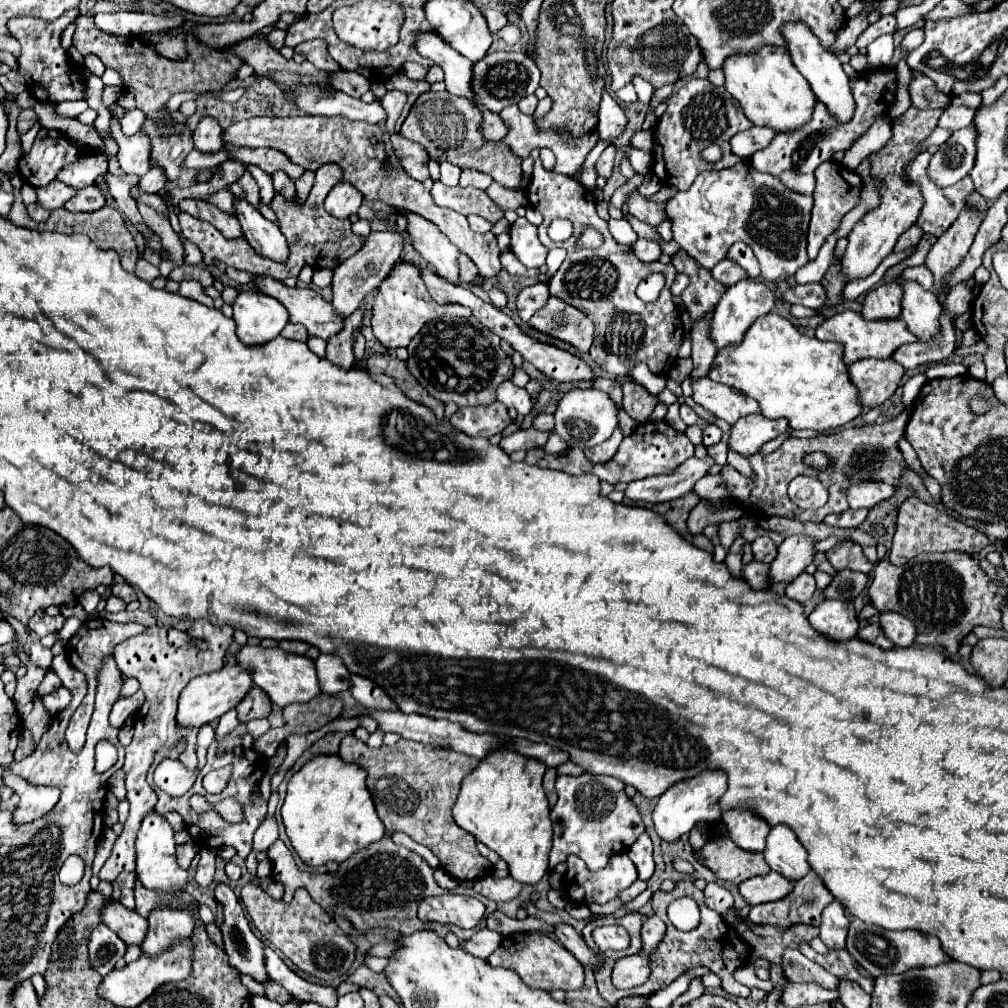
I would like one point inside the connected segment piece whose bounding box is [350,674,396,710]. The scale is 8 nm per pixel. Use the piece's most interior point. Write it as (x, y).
(366, 693)

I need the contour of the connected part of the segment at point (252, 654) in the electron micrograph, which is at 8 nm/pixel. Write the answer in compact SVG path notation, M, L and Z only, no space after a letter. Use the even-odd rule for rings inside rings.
M242 646L236 654L236 664L240 668L252 672L252 680L258 688L262 688L272 704L284 708L294 702L310 702L314 696L320 694L318 678L316 678L316 666L310 658L284 652L280 648L262 648L262 646Z

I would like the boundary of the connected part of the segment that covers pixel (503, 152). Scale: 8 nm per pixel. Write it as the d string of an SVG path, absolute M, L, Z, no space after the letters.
M430 90L426 94L420 94L406 122L402 124L400 134L412 142L422 144L430 158L434 158L436 162L450 162L458 168L472 168L490 174L496 182L500 182L506 188L514 190L522 178L522 160L504 142L484 140L482 110L470 100L456 98L448 92Z

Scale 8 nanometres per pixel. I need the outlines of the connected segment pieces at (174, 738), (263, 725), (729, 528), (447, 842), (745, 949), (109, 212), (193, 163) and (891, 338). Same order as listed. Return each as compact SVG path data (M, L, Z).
M196 620L188 628L188 636L194 640L206 642L206 650L198 650L196 646L168 646L166 628L154 626L148 628L144 634L130 638L128 642L122 642L116 646L116 664L122 676L132 676L140 682L140 690L146 694L146 702L140 708L140 712L134 716L134 738L130 746L126 746L126 760L124 760L124 772L126 772L126 790L128 790L128 802L130 802L130 816L124 822L124 830L118 836L114 850L110 858L104 862L100 870L100 880L114 882L120 872L134 872L136 868L136 832L140 828L142 818L154 810L157 802L157 795L150 789L146 782L146 774L150 764L154 762L154 756L160 748L174 748L180 740L184 740L184 752L180 754L179 760L190 770L196 772L196 730L180 730L176 726L176 702L182 692L182 688L200 674L216 672L224 666L224 652L232 644L234 630L230 626L214 626L204 620Z
M260 718L260 720L250 720L246 726L248 726L248 732L254 738L258 738L258 736L262 736L270 728L270 722L268 722L268 718Z
M744 518L720 524L720 542L724 548L730 548L732 542L736 540L736 522L744 522Z
M348 734L342 740L338 754L346 762L358 764L360 768L364 768L368 772L366 786L372 794L376 812L378 812L380 820L384 822L386 832L390 832L390 834L392 832L404 832L412 840L416 840L418 844L424 844L426 848L430 848L438 856L440 868L460 882L462 880L476 880L476 878L490 874L492 864L484 856L480 856L480 852L476 850L476 840L468 832L464 832L452 818L452 806L458 798L460 782L466 778L466 774L472 772L472 768L476 768L480 764L480 760L466 756L466 754L456 754L452 750L440 750L440 748L434 748L434 746L412 742L412 740L398 740L394 746L380 746L380 748L370 750L364 742L354 738L352 734Z
M684 880L684 882L678 882L676 890L666 894L666 892L654 892L652 896L652 908L654 910L660 910L660 912L666 912L668 904L682 898L682 896L690 896L698 902L700 906L700 912L702 912L702 918L700 918L700 926L696 926L692 932L682 932L678 928L674 928L674 924L670 920L666 920L666 934L664 938L660 940L660 944L656 946L656 950L652 954L656 954L656 962L650 964L650 978L646 984L638 986L638 988L632 988L632 990L618 990L614 984L612 984L612 968L614 968L614 962L622 956L630 956L630 954L638 954L642 950L642 940L640 940L640 922L634 922L634 914L626 914L626 916L606 916L606 918L598 918L598 920L590 920L584 930L582 930L582 936L586 940L586 944L592 948L592 950L598 950L596 948L596 942L592 938L592 932L594 928L598 926L606 926L606 924L624 924L630 938L632 938L632 944L630 948L622 950L622 952L604 952L606 954L606 966L604 970L596 970L596 984L598 984L598 990L600 990L600 996L606 998L610 1004L616 1004L620 998L624 996L648 996L656 990L662 990L666 988L668 984L672 984L682 972L686 972L688 968L694 968L694 966L706 966L708 970L712 970L720 980L722 980L722 990L726 990L728 994L732 996L750 996L750 988L746 988L744 984L736 982L734 978L734 970L738 970L742 964L746 964L746 960L750 958L750 946L742 940L742 936L714 910L710 910L706 904L704 904L704 894L702 890L698 890L690 880Z
M104 206L102 210L96 210L92 214L72 214L64 208L58 208L50 214L50 218L44 222L44 228L42 230L50 230L50 232L62 232L62 234L86 234L98 248L104 248L104 250L114 250L118 252L120 256L120 262L122 262L122 268L128 270L128 272L134 272L134 266L136 266L136 258L138 258L138 248L136 248L136 242L132 238L132 234L128 232L126 224L124 224L124 218L118 210L110 208L110 206Z
M192 150L192 154L188 154L188 158L182 162L182 168L208 168L208 166L222 164L226 158L228 158L228 154L224 150L220 150L214 156L204 156L198 150Z
M846 310L840 314L834 314L828 318L824 324L816 328L816 338L818 340L832 340L844 344L844 362L852 364L856 360L864 358L876 358L884 360L890 358L902 344L916 342L918 338L908 330L906 322L902 318L890 318L890 320L864 320L858 312Z

